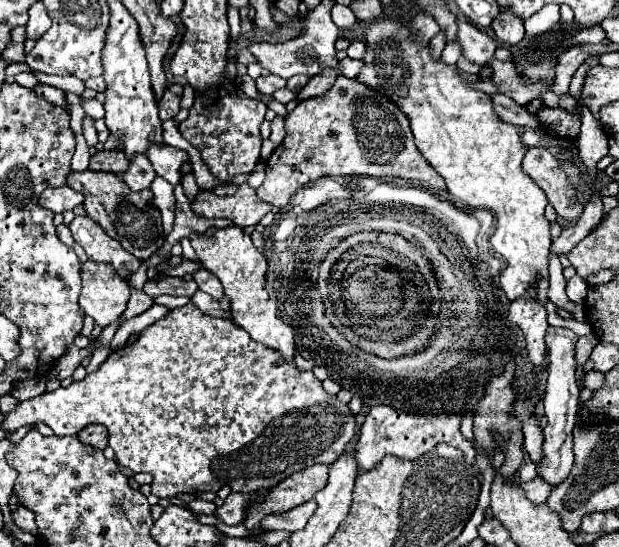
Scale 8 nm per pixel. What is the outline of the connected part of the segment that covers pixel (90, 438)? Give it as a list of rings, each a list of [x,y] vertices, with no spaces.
[[[87,425],[85,429],[79,431],[79,441],[93,445],[97,449],[105,449],[107,447],[107,429],[103,425]]]

